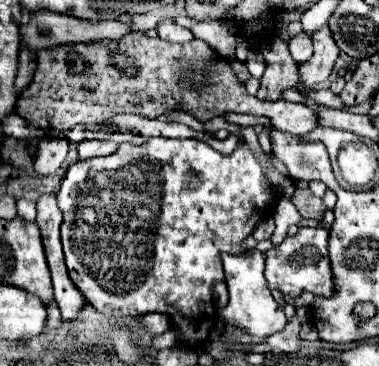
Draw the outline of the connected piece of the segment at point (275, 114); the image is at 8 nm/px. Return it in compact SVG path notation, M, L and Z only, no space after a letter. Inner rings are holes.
M134 32L134 34L126 34L122 42L70 44L70 46L56 46L56 48L40 50L36 62L38 66L34 72L34 80L18 98L16 112L26 122L32 122L40 126L42 130L46 130L48 138L62 138L62 134L58 132L66 132L74 124L80 124L80 122L86 124L90 130L110 132L108 128L94 128L94 124L112 120L112 116L124 110L130 110L134 114L144 114L148 118L158 118L166 114L168 110L186 110L192 116L196 116L200 122L206 122L224 112L246 112L246 114L256 114L256 116L268 116L274 128L282 128L284 132L292 132L298 136L304 136L318 126L316 114L306 104L294 104L286 100L276 100L276 102L258 100L256 96L248 94L244 84L234 76L228 60L216 54L216 50L212 50L202 40L192 40L190 44L172 44L162 38L148 38L146 34ZM188 66L196 66L196 70L202 70L206 84L184 86L180 80L184 78Z

